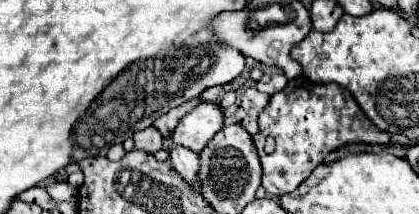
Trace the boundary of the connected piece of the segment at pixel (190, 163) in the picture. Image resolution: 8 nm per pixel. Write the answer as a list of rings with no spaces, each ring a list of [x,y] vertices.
[[[167,142],[167,150],[169,150],[169,160],[173,164],[173,168],[185,178],[185,182],[189,182],[195,190],[199,188],[199,180],[197,180],[197,170],[199,170],[199,156],[179,144]]]

